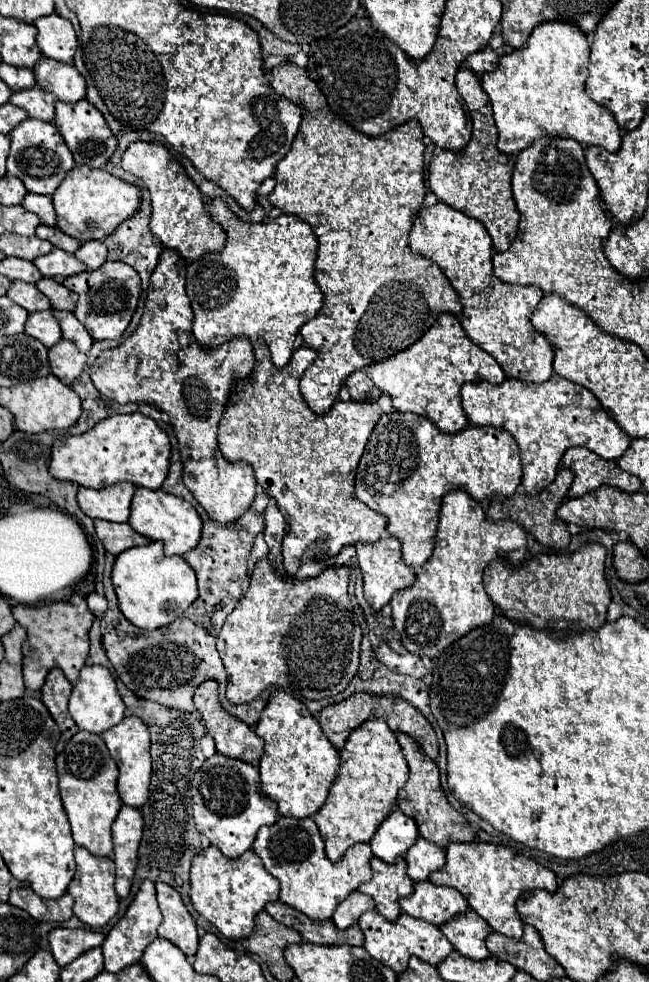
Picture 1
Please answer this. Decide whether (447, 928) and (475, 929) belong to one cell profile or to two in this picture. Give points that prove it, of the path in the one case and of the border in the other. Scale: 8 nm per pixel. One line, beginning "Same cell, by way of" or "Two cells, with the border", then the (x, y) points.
Same cell, by way of (461, 926)

